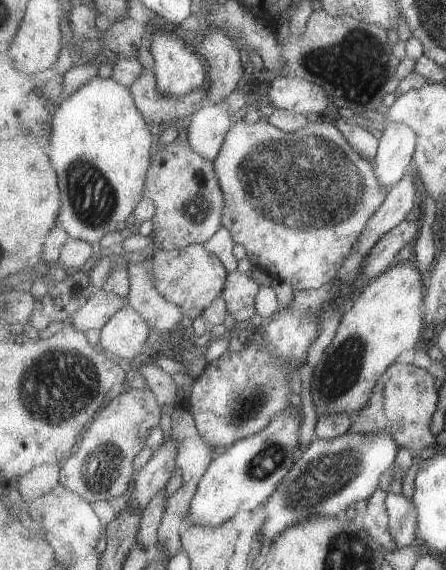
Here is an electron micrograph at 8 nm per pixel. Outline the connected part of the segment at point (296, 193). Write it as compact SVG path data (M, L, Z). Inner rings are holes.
M315 117L314 120L296 132L286 132L275 127L271 122L247 123L243 119L232 124L226 140L223 142L219 157L214 161L215 169L224 193L224 210L222 225L233 234L237 244L247 248L247 258L259 270L265 271L273 278L288 282L299 290L314 290L337 279L345 260L352 254L353 248L359 243L361 234L365 231L369 220L380 209L385 201L387 191L380 185L376 176L375 159L363 155L326 117Z

